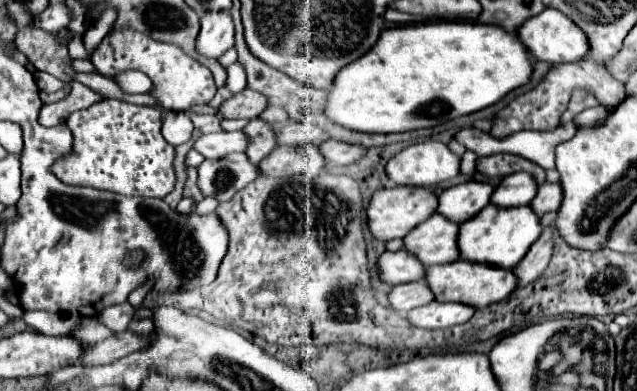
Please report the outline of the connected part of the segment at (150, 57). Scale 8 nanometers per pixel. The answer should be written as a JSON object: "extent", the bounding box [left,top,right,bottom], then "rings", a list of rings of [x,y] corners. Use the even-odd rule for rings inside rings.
{"extent":[92,29,216,111],"rings":[[[116,29],[108,33],[100,41],[100,45],[92,51],[92,63],[106,77],[118,75],[128,69],[138,69],[146,73],[154,83],[152,95],[160,101],[164,109],[170,109],[170,111],[186,111],[192,105],[208,103],[216,95],[214,77],[208,67],[188,57],[178,45],[152,41],[144,33],[138,33],[136,29]]]}

